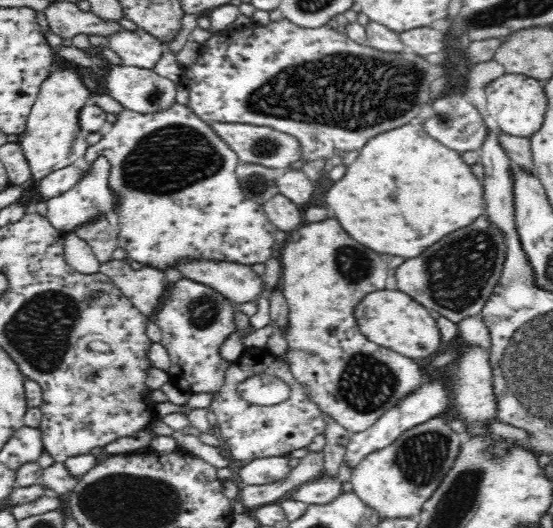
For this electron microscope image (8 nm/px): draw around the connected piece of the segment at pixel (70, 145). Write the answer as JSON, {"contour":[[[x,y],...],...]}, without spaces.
{"contour":[[[57,67],[41,84],[38,96],[36,96],[36,102],[34,102],[34,106],[31,106],[31,111],[27,118],[26,132],[23,133],[22,142],[19,144],[22,147],[22,151],[24,151],[26,161],[28,161],[30,173],[32,173],[30,178],[34,182],[38,182],[37,180],[43,179],[52,172],[74,164],[78,158],[84,156],[89,145],[86,142],[86,137],[81,132],[78,112],[80,112],[82,106],[90,102],[92,94],[88,86],[84,84],[84,79],[82,80],[80,74],[74,69]]]}

